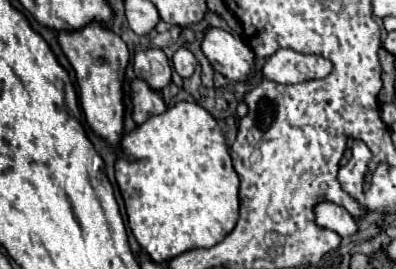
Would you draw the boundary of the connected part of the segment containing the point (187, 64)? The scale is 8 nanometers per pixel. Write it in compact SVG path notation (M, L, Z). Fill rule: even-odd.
M184 47L174 53L172 63L174 63L176 73L178 73L182 79L188 79L188 77L194 73L194 69L196 69L196 57L194 57L188 49L184 49Z

